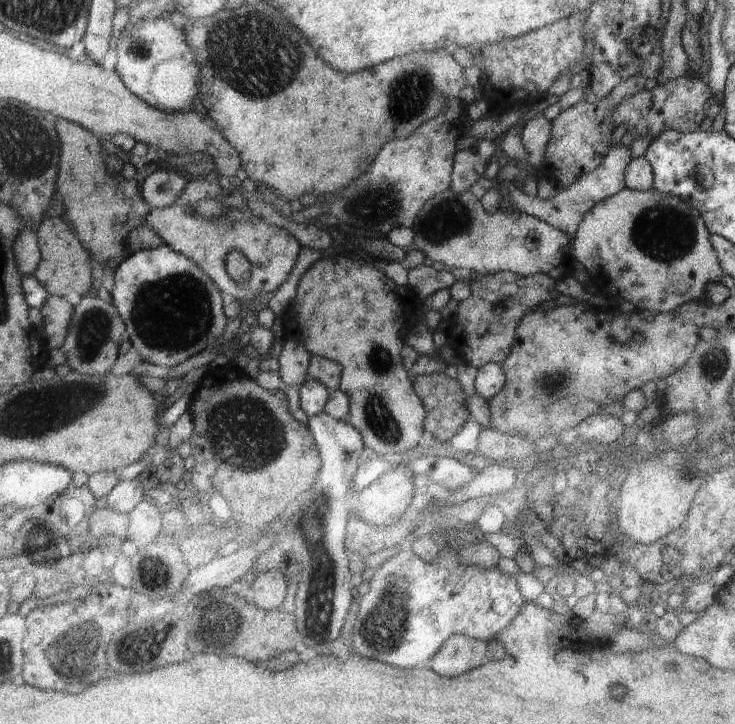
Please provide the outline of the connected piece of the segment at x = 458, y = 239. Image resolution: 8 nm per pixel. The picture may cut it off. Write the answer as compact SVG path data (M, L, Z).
M451 188L444 194L435 195L423 207L419 218L422 220L421 230L416 231L413 248L420 250L424 255L435 262L441 262L445 268L456 271L460 268L468 268L473 275L487 275L499 270L511 271L515 274L528 277L537 273L548 274L556 281L563 280L567 276L573 276L575 268L575 245L574 238L555 228L548 222L520 213L517 210L507 210L499 207L493 215L485 212L483 204L471 191L458 193Z

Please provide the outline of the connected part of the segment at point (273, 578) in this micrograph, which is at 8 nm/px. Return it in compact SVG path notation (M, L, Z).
M269 570L257 578L255 605L268 611L281 609L285 602L285 596L287 596L287 580L285 580L283 572Z

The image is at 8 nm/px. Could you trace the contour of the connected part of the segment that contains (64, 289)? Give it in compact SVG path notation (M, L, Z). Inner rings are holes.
M65 216L43 219L38 230L38 243L42 252L42 261L35 276L47 286L51 294L61 294L71 298L71 302L80 303L87 295L91 295L91 282L95 282L95 274L91 274L91 251L83 246L72 225Z

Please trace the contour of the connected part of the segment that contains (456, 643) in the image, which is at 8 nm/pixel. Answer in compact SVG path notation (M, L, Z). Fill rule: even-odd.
M454 635L431 660L431 668L441 676L461 676L487 662L489 646L485 640Z

